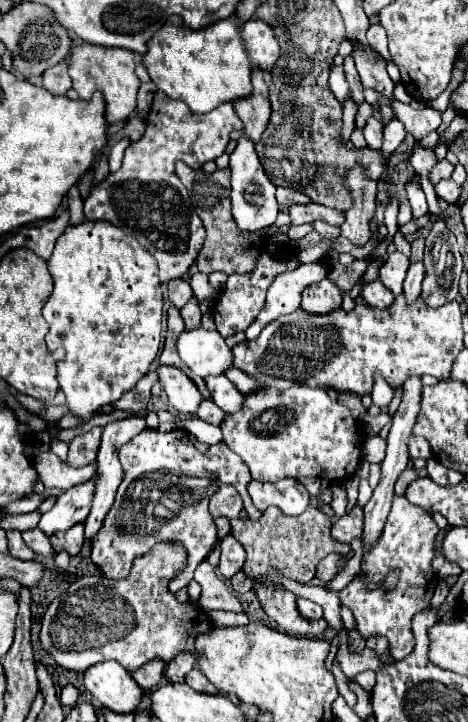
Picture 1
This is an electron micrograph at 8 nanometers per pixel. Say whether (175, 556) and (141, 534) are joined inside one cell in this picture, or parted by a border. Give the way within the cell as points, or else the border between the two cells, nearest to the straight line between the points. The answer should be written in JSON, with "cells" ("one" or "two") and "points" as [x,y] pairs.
{"cells":"two","points":[[141,557],[148,555],[148,552],[151,552],[162,542],[182,545],[186,551],[186,563],[185,568],[179,571],[176,576]]}

